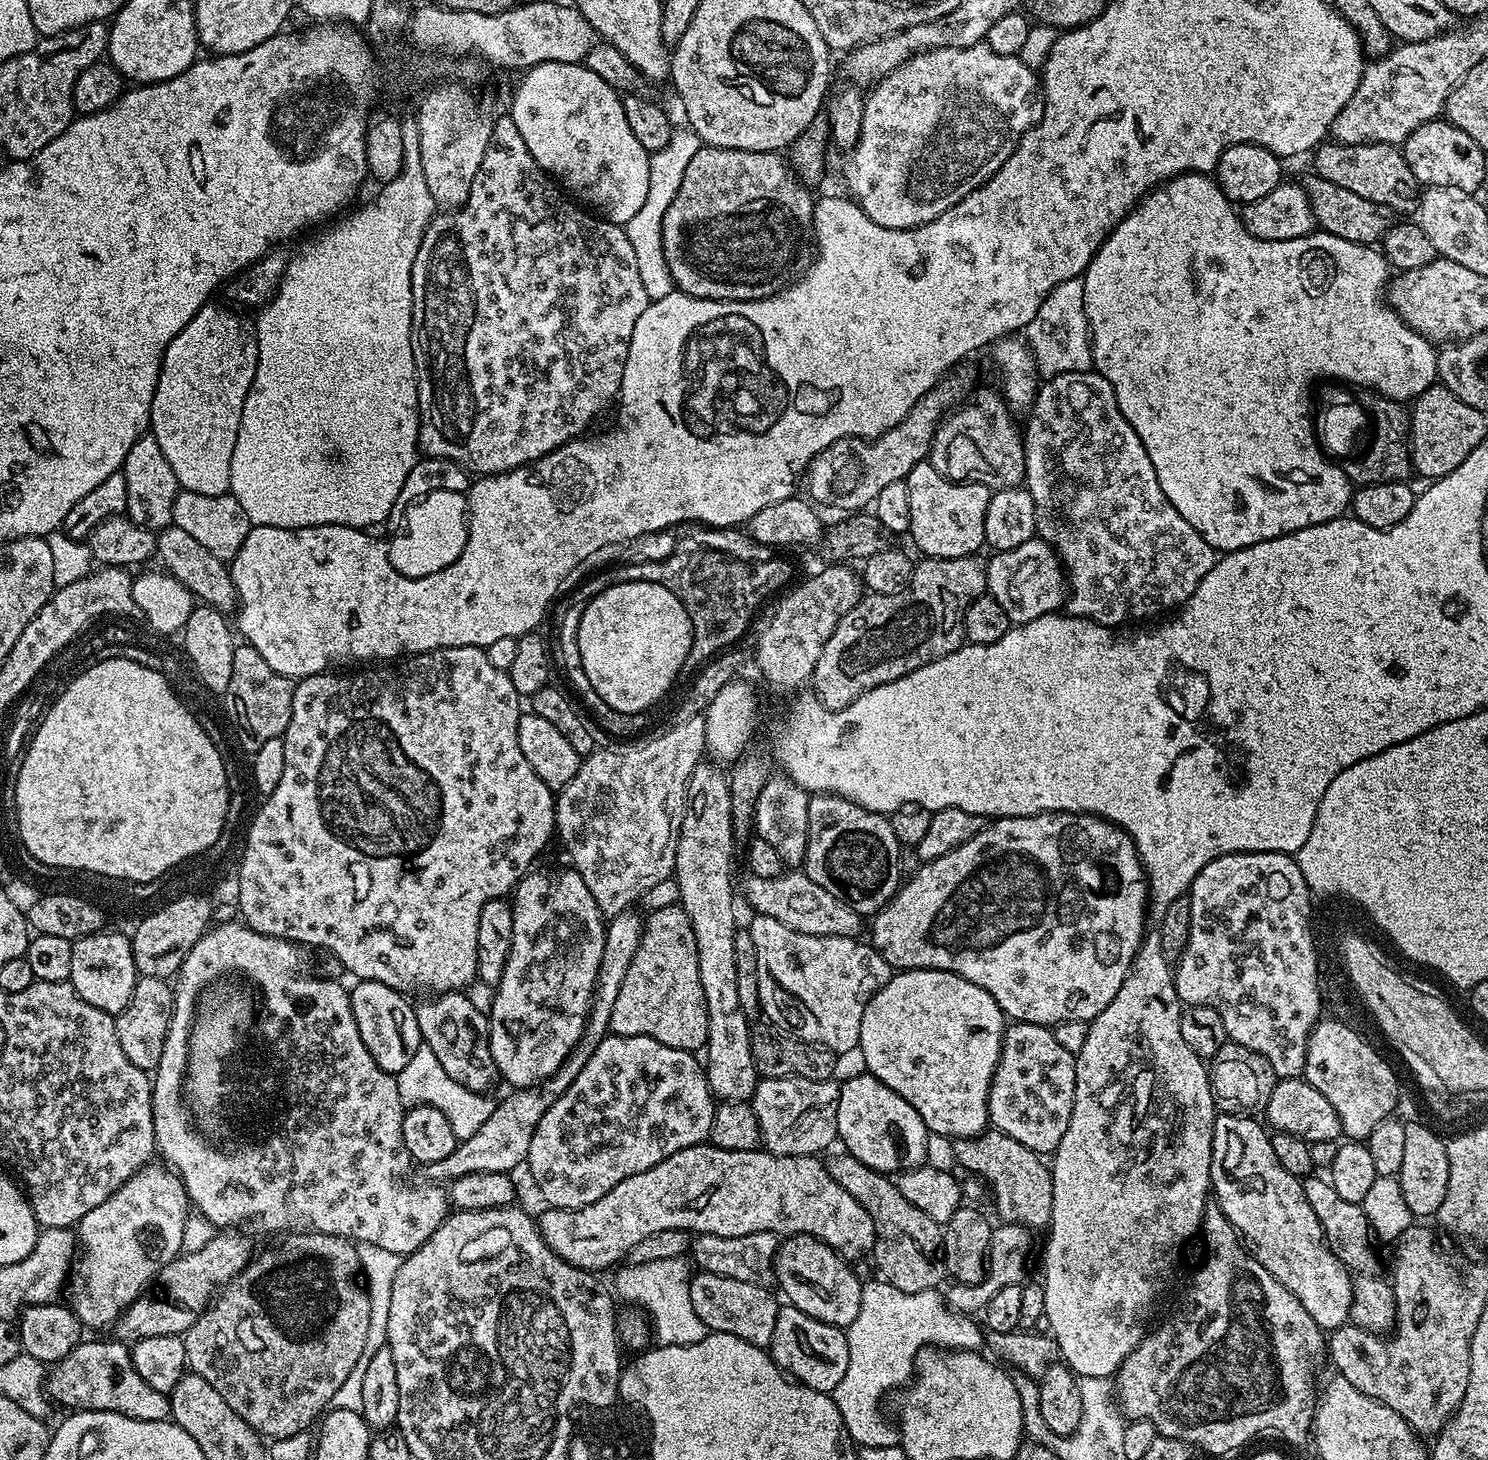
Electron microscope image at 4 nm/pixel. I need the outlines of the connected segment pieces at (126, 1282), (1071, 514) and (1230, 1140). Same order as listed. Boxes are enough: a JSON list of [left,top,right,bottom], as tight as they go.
[[66,1162,190,1329],[1024,372,1218,626],[1210,1114,1353,1330]]

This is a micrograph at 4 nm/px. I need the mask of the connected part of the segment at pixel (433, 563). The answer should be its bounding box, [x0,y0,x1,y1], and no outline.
[388,489,468,577]

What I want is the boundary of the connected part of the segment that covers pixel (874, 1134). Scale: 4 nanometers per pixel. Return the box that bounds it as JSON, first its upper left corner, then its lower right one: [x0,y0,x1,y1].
[836,1075,930,1174]

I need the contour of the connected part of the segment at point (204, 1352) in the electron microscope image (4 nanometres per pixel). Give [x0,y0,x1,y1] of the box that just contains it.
[182,1230,370,1440]

